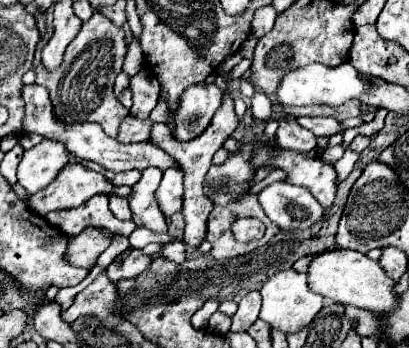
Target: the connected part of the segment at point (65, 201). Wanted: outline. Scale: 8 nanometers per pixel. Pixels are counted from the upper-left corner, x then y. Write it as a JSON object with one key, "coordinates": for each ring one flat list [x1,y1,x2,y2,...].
{"coordinates":[[70,162,50,186,34,196,28,196,28,208,40,216,46,216,52,210,78,208,94,194,115,194,128,198,131,192,130,186,115,187,100,172]]}

